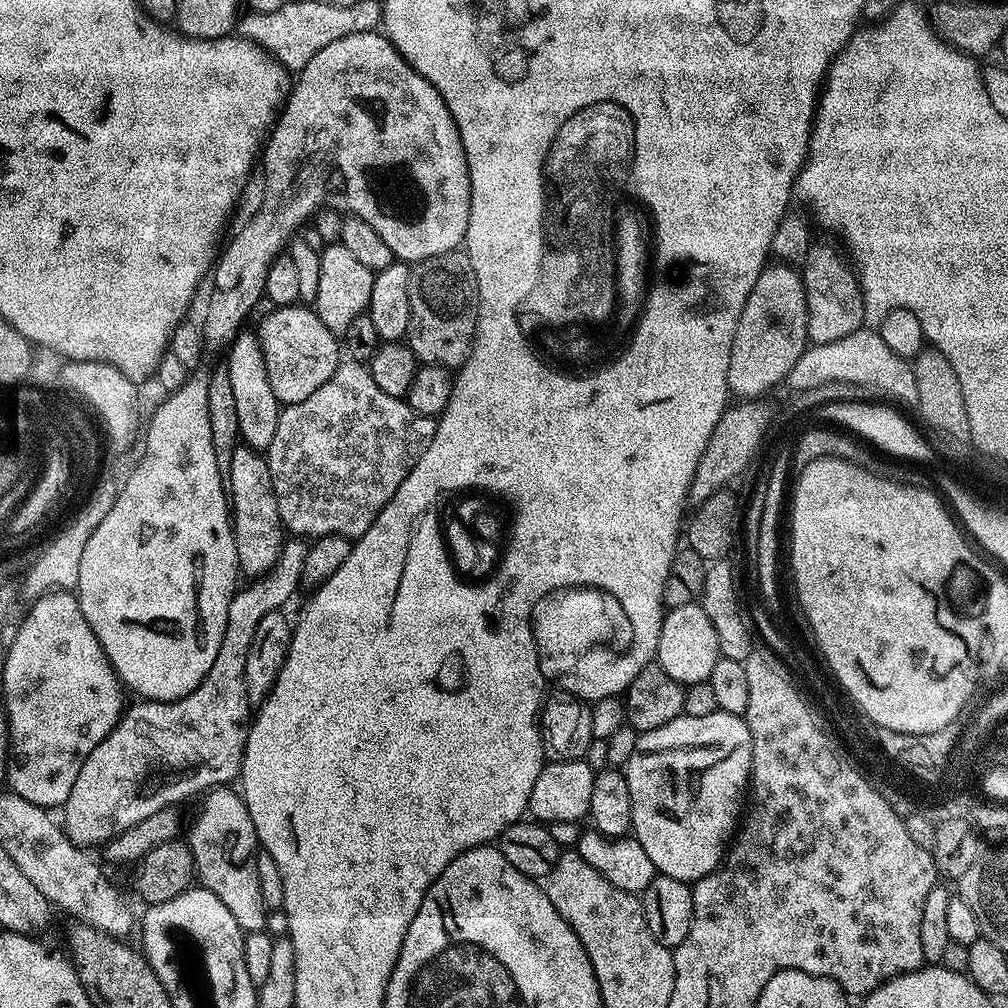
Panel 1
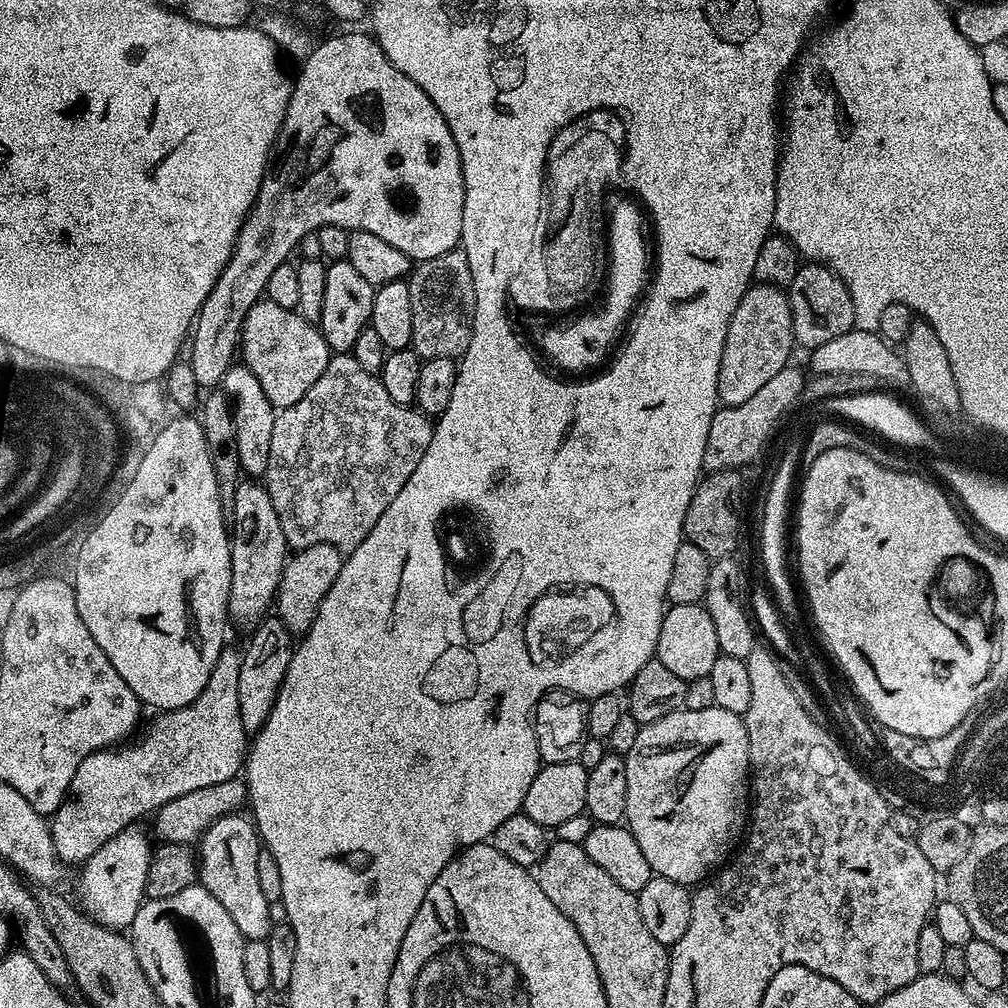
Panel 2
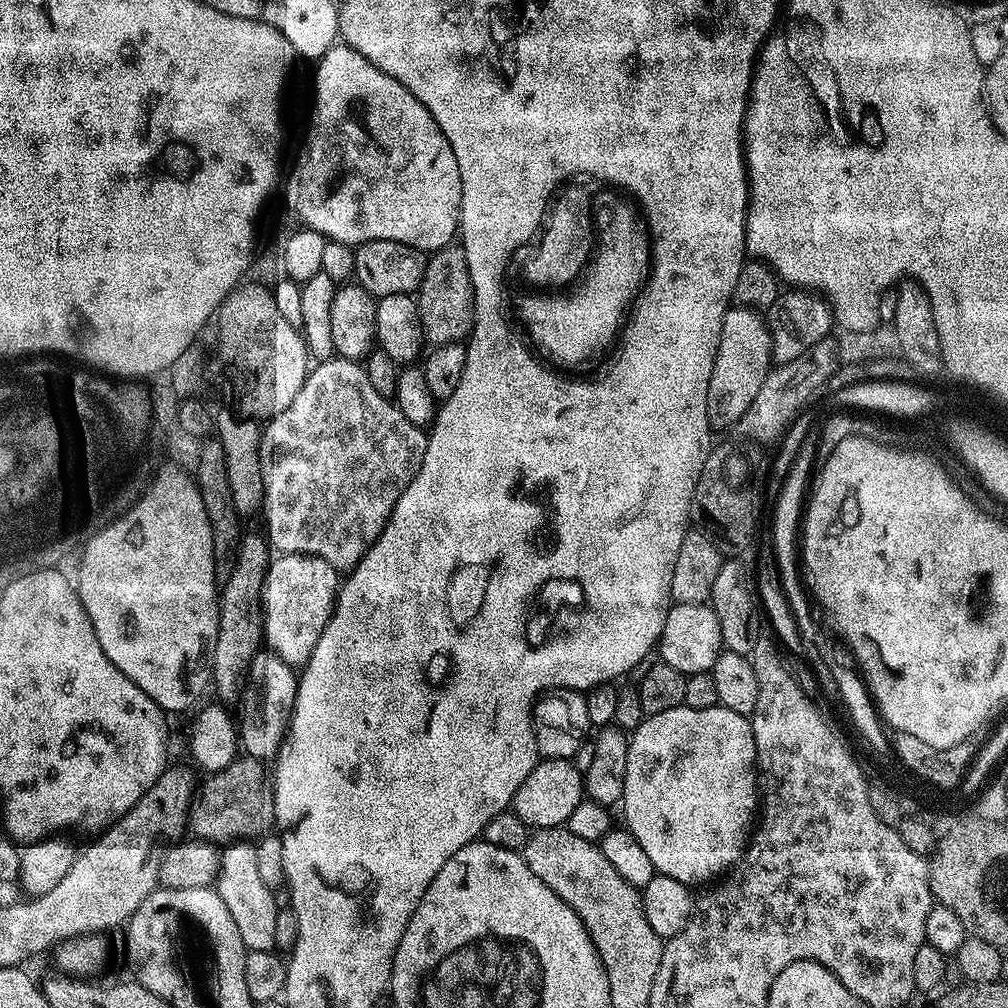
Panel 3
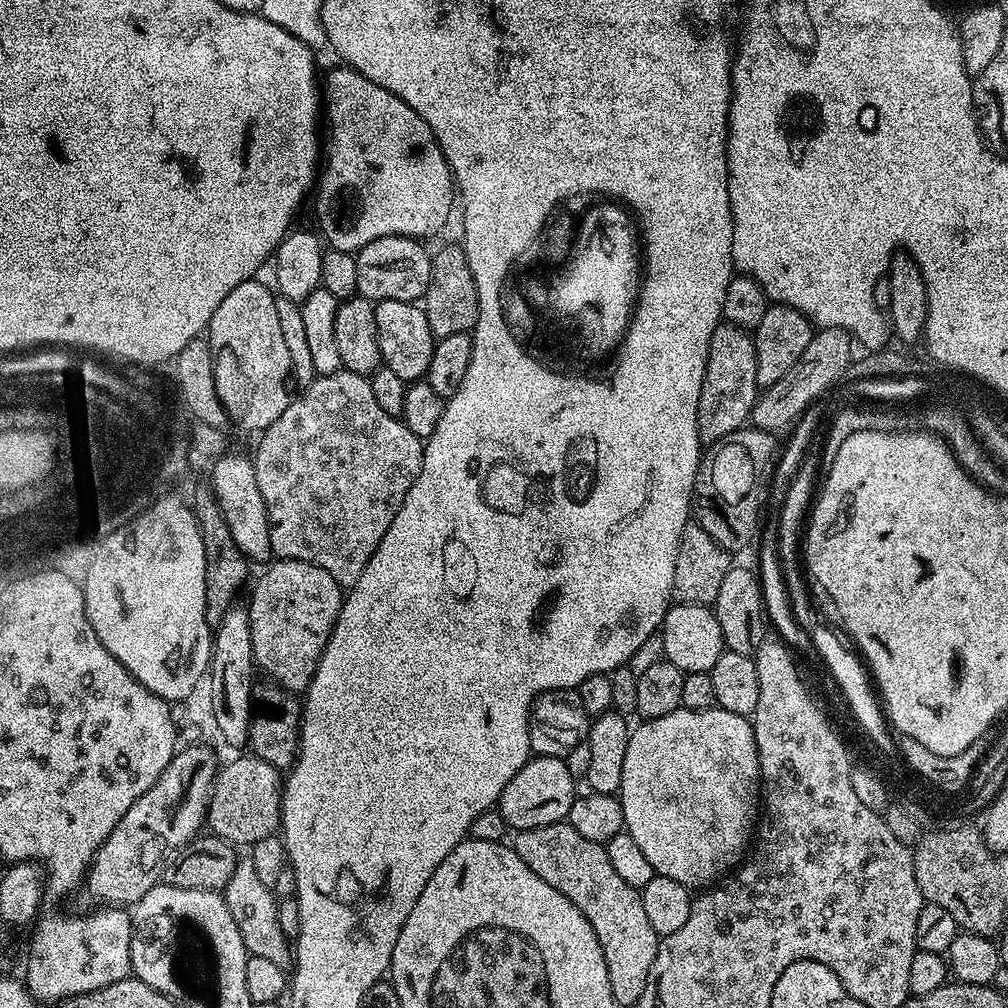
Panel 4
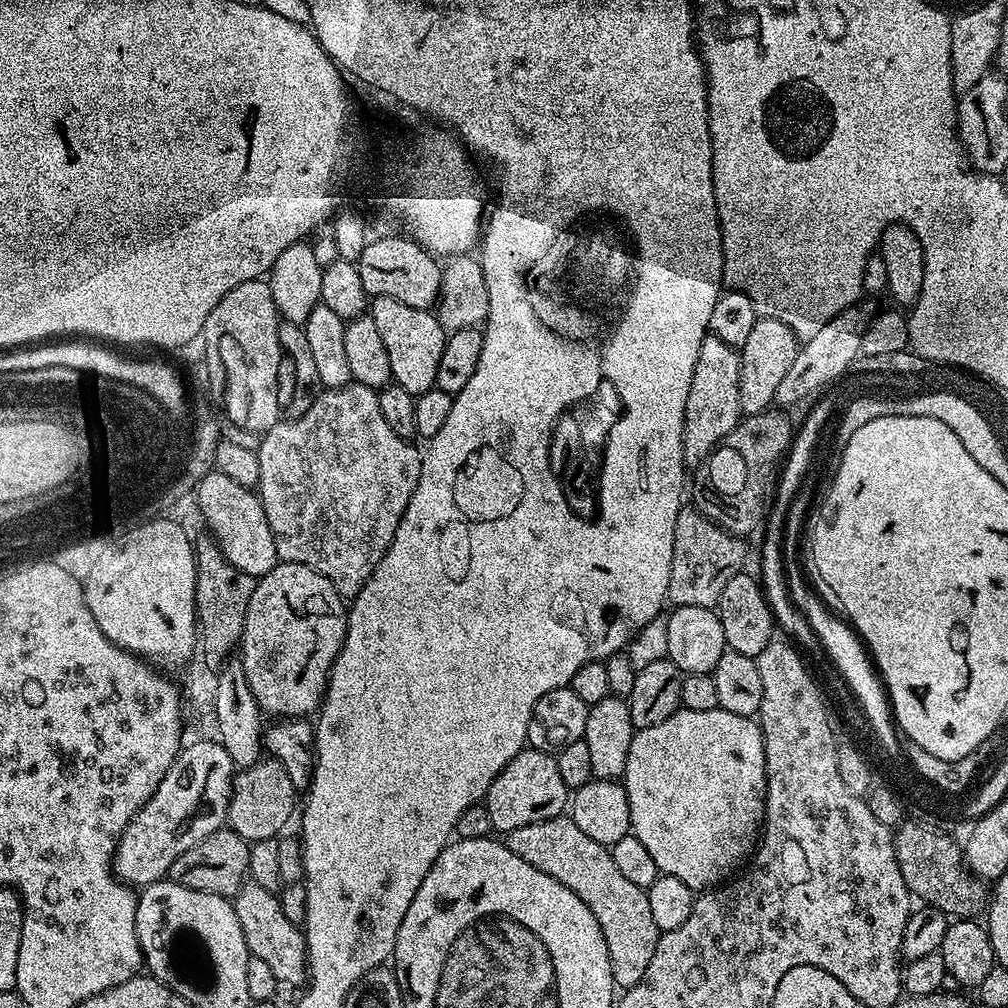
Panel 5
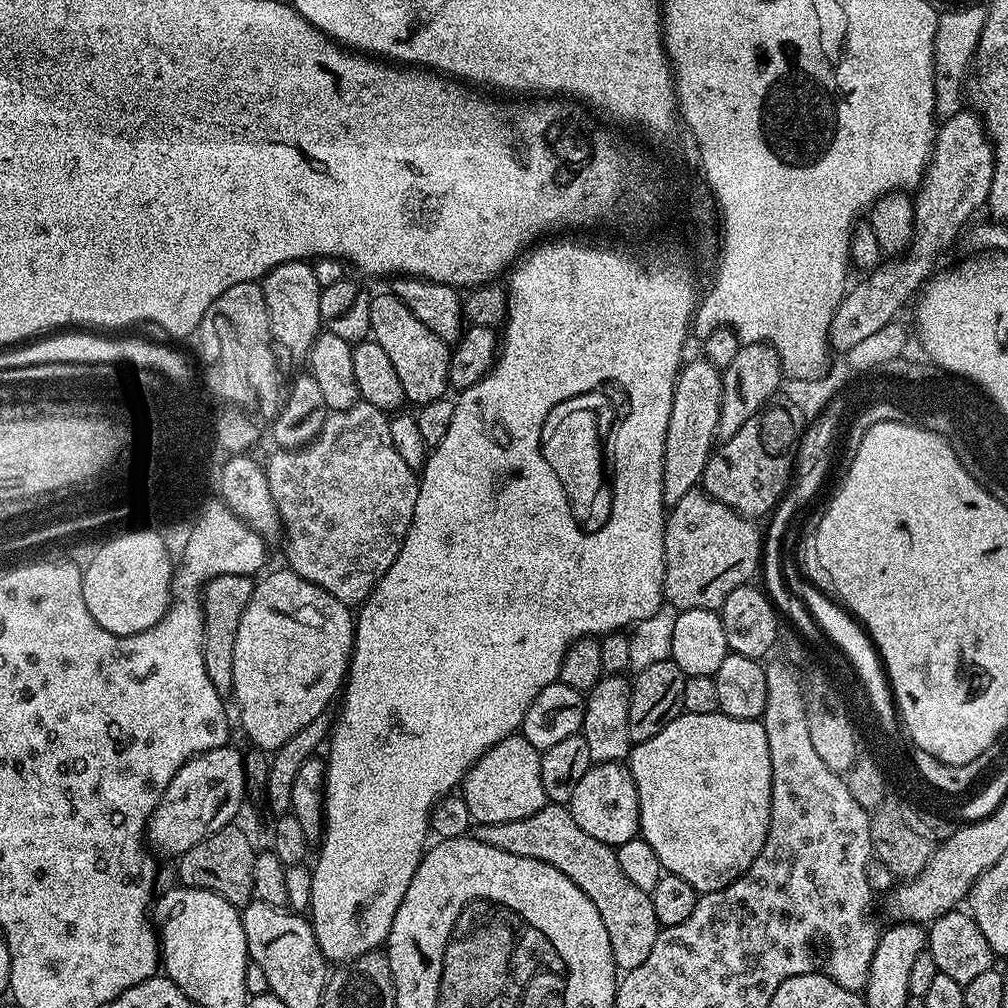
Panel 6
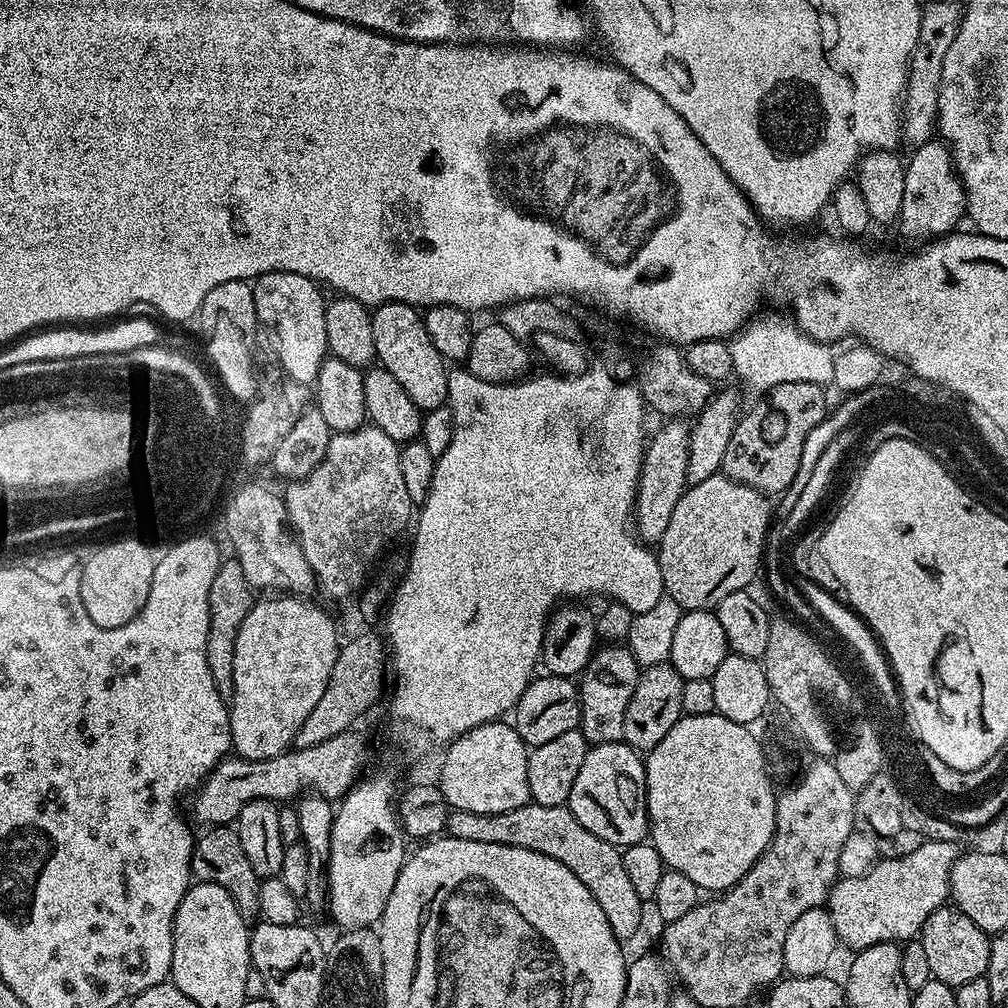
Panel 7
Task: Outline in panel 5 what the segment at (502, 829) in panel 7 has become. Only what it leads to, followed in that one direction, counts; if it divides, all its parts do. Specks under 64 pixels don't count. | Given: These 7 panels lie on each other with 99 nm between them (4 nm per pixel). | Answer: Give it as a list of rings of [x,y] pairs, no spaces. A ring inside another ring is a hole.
[[[567,815],[518,826],[518,830],[507,833],[506,843],[522,862],[530,862],[530,866],[542,870],[542,874],[550,874],[550,878],[562,882],[562,886],[574,890],[574,894],[586,902],[602,930],[602,938],[606,938],[612,981],[617,989],[627,990],[642,982],[642,974],[646,974],[646,966],[650,966],[650,958],[654,958],[661,932],[650,915],[647,891],[634,886],[634,882],[628,881],[616,869],[609,845],[594,842],[594,838],[578,830]]]

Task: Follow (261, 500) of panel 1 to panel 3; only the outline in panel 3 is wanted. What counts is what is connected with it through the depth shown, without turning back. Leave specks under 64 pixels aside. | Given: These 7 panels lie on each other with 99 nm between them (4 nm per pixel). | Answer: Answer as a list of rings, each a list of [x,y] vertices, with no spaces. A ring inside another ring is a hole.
[[[245,531],[241,535],[231,561],[232,573],[220,588],[220,625],[218,642],[214,642],[212,678],[219,699],[235,701],[244,689],[248,667],[254,654],[261,651],[264,640],[264,583],[270,563],[270,545],[263,535]]]

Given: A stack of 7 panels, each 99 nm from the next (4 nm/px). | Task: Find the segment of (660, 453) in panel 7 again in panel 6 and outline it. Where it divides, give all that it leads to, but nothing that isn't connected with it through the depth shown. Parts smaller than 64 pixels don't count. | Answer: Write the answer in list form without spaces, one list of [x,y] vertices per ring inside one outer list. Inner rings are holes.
[[[697,358],[683,365],[676,377],[670,422],[666,426],[664,451],[664,503],[671,506],[682,494],[693,491],[704,479],[704,467],[717,443],[716,427],[720,421],[722,372],[710,361]]]

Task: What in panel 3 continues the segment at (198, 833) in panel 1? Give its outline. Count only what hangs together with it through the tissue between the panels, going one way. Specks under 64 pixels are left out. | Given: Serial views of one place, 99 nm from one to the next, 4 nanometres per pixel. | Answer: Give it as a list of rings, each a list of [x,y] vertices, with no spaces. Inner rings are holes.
[[[232,842],[221,851],[220,872],[216,875],[214,885],[216,892],[226,902],[226,910],[230,910],[230,918],[234,918],[234,926],[238,926],[238,934],[242,938],[245,949],[275,949],[274,925],[277,908],[274,904],[274,891],[262,882],[258,875],[258,854],[255,847],[248,842]]]

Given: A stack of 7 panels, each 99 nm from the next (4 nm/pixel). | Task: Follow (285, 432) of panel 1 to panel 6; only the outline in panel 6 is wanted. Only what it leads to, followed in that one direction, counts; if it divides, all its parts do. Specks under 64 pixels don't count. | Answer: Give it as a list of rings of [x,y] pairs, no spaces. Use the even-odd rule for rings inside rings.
[[[357,402],[354,406],[341,412],[329,411],[320,433],[310,443],[305,444],[302,448],[276,450],[276,453],[264,464],[264,473],[270,486],[270,494],[274,498],[274,506],[280,515],[282,536],[283,539],[288,539],[287,567],[302,578],[306,578],[306,582],[314,582],[314,586],[322,586],[322,590],[334,594],[334,598],[338,598],[349,606],[363,604],[374,590],[374,586],[382,578],[382,574],[386,574],[386,570],[390,570],[390,566],[394,562],[394,558],[398,558],[398,550],[410,530],[410,522],[414,518],[414,506],[418,503],[420,481],[417,473],[410,466],[406,466],[406,462],[402,462],[398,450],[394,450],[388,421],[389,417],[381,408],[363,402]]]

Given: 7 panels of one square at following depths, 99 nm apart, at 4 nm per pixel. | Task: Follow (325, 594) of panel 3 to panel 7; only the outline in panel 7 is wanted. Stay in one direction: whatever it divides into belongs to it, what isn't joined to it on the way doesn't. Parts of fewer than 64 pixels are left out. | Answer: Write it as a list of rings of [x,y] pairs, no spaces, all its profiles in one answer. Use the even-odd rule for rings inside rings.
[[[268,594],[265,600],[257,599],[238,630],[238,642],[234,646],[234,670],[232,671],[232,691],[230,693],[230,711],[228,721],[232,731],[231,751],[241,760],[265,760],[289,751],[293,747],[298,730],[302,730],[302,722],[310,715],[310,710],[318,706],[322,694],[326,694],[326,682],[330,682],[330,670],[334,670],[334,662],[342,647],[342,640],[336,637],[336,624],[315,604],[300,594]]]

